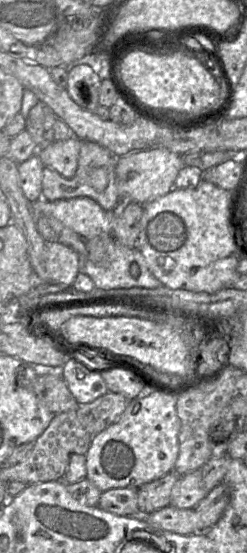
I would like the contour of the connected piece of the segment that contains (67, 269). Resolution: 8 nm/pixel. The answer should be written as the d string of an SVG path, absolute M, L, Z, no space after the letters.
M47 242L44 250L49 283L72 285L79 273L79 253L58 242Z

